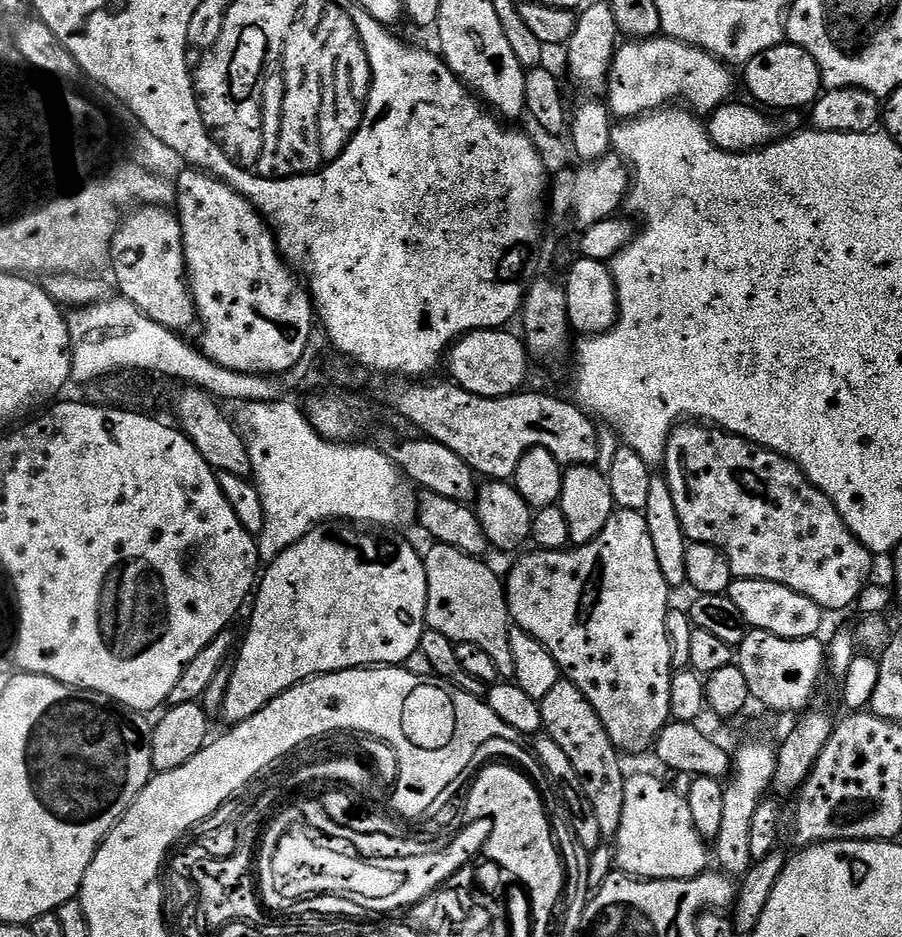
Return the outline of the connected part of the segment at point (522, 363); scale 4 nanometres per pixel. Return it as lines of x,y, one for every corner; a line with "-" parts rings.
485,330
469,332
459,337
446,356
446,368
452,371
451,379
465,388
486,398
511,396
525,387
524,379
528,376
530,357
524,341
512,330

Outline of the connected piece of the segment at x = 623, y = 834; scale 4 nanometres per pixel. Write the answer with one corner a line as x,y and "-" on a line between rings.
629,775
625,779
622,822
614,844
615,867
626,876
642,880
693,880
710,864
709,845
698,834
694,818
690,818
687,799
656,776

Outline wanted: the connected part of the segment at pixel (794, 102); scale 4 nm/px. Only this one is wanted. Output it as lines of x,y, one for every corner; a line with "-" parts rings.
781,42
770,50
762,50
762,54
754,54
754,58
750,58
748,63
743,65
742,72
744,84
753,96
751,99
768,110
804,107
807,109
822,95
818,62
814,62
814,58
810,58
810,54
806,54
806,50
796,44

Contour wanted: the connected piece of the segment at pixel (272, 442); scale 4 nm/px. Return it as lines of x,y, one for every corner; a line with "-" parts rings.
288,398
271,400
270,402
254,402
247,405
246,412
248,417
244,421
239,421
238,428
246,437
248,453
250,454
250,462
252,463
251,479
256,485
258,494
262,498
262,514
266,514
266,522
262,526
256,545
260,551
260,559
264,562
271,562
274,558
278,558
278,554
282,554
290,546
294,546
301,538
316,527
318,524
326,524
329,522
351,522
361,526
396,526
400,520
400,483
402,477
400,471
389,462
389,460
378,451
375,446
368,448
364,444
356,444
357,442
337,442
335,440
327,440
319,436
312,428
312,423
308,421
307,415
296,404
291,404

